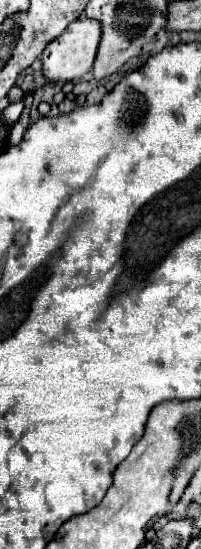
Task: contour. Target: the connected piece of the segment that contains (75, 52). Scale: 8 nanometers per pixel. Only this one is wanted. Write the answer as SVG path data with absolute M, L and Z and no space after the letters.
M78 18L74 20L54 42L50 42L42 54L42 68L44 74L50 82L70 82L78 76L84 76L86 72L92 70L96 52L98 52L98 44L100 44L100 36L102 36L102 24L98 20L92 18Z

